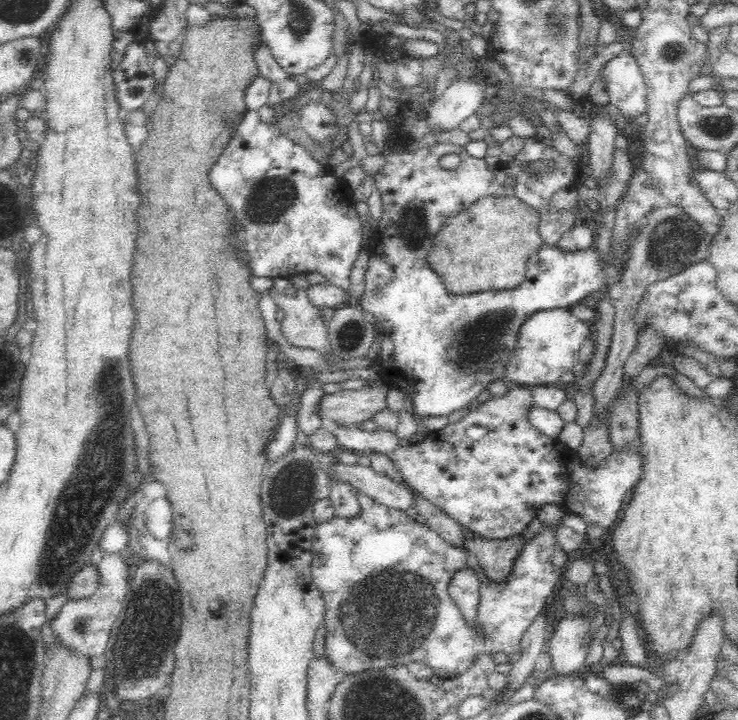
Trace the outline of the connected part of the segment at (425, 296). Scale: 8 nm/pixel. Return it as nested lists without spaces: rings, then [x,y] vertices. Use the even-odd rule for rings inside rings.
[[[403,121],[389,123],[391,130],[394,131],[393,136],[399,137],[387,138],[384,148],[379,150],[384,163],[374,174],[374,188],[380,191],[383,214],[378,222],[378,229],[373,234],[376,243],[370,246],[364,294],[358,304],[365,313],[374,315],[376,321],[383,326],[381,339],[373,354],[380,366],[380,376],[383,380],[406,395],[409,409],[416,418],[422,415],[446,416],[475,401],[494,380],[503,378],[506,361],[515,347],[520,326],[530,314],[554,308],[569,309],[586,296],[605,292],[606,288],[622,280],[633,243],[636,243],[638,226],[642,228],[642,220],[629,230],[625,240],[626,252],[618,260],[612,248],[608,260],[604,260],[604,254],[600,254],[598,248],[564,250],[557,244],[544,244],[530,256],[526,279],[519,286],[474,294],[453,294],[446,289],[442,278],[434,271],[429,261],[435,249],[436,236],[442,232],[442,224],[449,218],[466,210],[478,199],[502,194],[505,192],[504,187],[498,184],[494,172],[490,171],[484,159],[470,155],[465,146],[458,146],[452,142],[438,142],[430,146],[421,146],[412,152],[396,152],[396,146],[406,148],[411,141],[402,127]],[[444,154],[460,156],[460,163],[454,170],[446,170],[440,166]]]

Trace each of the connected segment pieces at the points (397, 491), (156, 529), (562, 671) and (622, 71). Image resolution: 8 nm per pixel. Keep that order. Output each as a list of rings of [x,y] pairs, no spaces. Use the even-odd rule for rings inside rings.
[[[342,464],[328,468],[336,477],[350,481],[355,490],[362,491],[380,504],[396,511],[405,511],[416,507],[414,490],[404,485],[396,475],[376,472],[371,466]]]
[[[160,497],[152,500],[146,506],[146,523],[143,531],[156,538],[156,540],[166,540],[173,532],[173,510],[169,500]]]
[[[565,616],[548,636],[545,650],[551,656],[551,668],[557,675],[575,676],[582,669],[590,644],[590,624],[592,619]]]
[[[629,48],[607,61],[599,70],[608,81],[610,104],[626,118],[647,112],[647,86],[642,69]]]

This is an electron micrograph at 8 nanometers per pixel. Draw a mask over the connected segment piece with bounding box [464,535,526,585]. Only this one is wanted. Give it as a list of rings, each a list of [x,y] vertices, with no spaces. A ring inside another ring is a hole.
[[[474,535],[464,542],[465,548],[477,558],[479,565],[494,584],[506,584],[526,540],[516,536],[508,539],[484,539]]]

